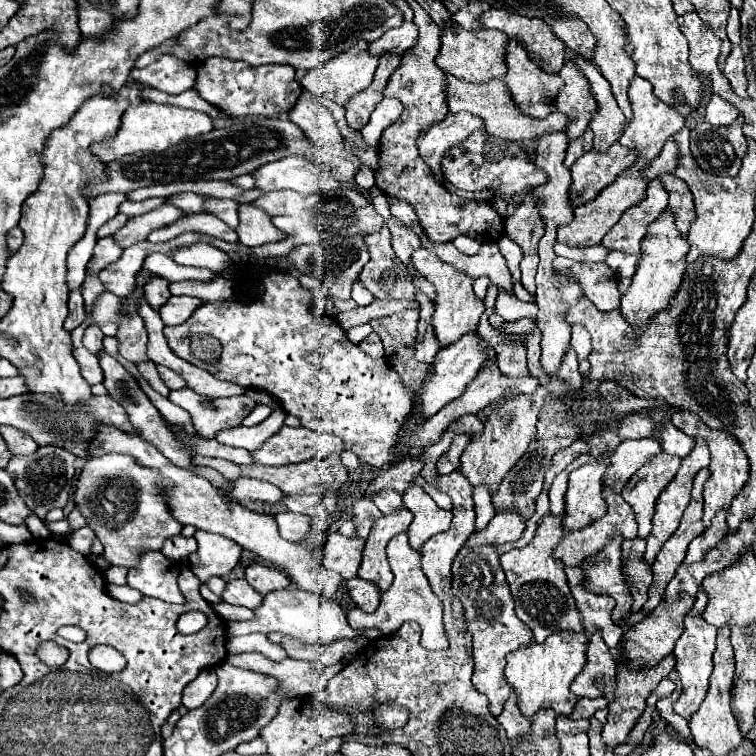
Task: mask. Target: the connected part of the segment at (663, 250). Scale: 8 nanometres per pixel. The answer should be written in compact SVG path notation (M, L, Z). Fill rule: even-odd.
M664 209L662 215L652 225L648 225L640 247L642 255L638 261L638 269L632 277L628 291L622 295L622 307L620 307L622 315L632 325L646 325L656 313L660 313L660 309L668 307L672 295L678 291L682 283L682 275L686 269L684 255L688 253L688 241L684 241L680 231L676 229L672 213Z

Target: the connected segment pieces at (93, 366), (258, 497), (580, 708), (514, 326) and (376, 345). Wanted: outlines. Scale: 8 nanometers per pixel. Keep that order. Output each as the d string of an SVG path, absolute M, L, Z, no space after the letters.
M86 319L78 329L72 331L74 357L76 357L78 365L80 365L80 373L86 377L86 381L88 381L90 385L96 385L96 383L102 383L102 381L104 381L104 379L102 379L104 373L102 373L102 367L100 367L100 363L98 363L98 357L92 355L92 353L82 345L82 335L84 335L86 325L88 325L88 319Z
M240 477L236 483L232 483L230 493L232 493L232 497L236 497L236 501L252 499L252 501L278 503L284 497L280 493L280 489L276 489L274 485L260 481L260 479L248 479L248 477Z
M578 699L574 711L572 711L572 719L590 719L598 709L604 709L608 707L608 701L606 699Z
M528 318L520 319L515 322L510 322L510 324L504 325L504 327L498 329L503 333L508 334L524 334L532 333L532 331L536 328L536 323L532 322Z
M370 333L366 339L362 339L362 341L358 343L358 347L360 347L364 353L372 355L372 357L382 357L382 355L384 355L384 351L382 351L382 341L380 341L380 337L378 337L376 333Z

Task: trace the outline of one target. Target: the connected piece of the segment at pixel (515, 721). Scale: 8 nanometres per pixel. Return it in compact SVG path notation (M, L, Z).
M512 693L508 697L508 701L504 703L504 711L496 719L506 729L506 735L512 741L512 745L518 743L520 735L524 735L526 731L530 731L530 719L520 713L520 707L516 705L516 693Z

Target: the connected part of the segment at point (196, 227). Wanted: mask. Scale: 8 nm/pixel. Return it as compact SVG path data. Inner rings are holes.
M205 213L186 215L186 217L178 219L176 223L168 225L168 227L164 227L164 229L156 229L156 231L148 237L148 241L152 241L152 243L162 243L162 241L168 241L168 239L178 237L180 233L188 232L207 234L229 243L238 241L238 235L234 229L228 227L228 225L216 216Z

